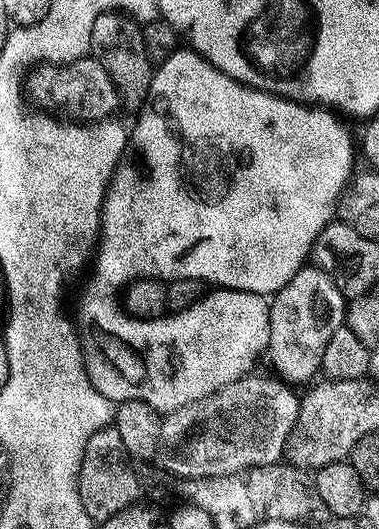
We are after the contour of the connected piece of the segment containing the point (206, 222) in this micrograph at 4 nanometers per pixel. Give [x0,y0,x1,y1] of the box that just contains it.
[82,50,356,414]

